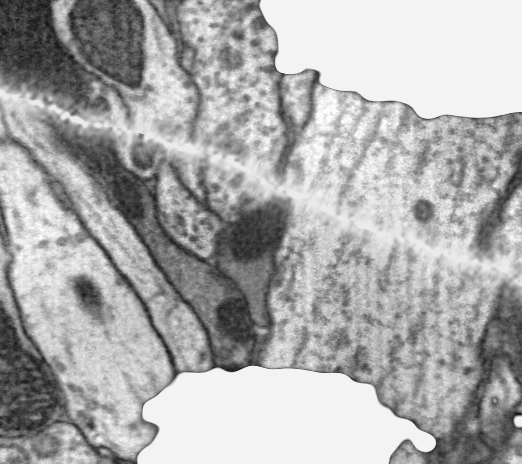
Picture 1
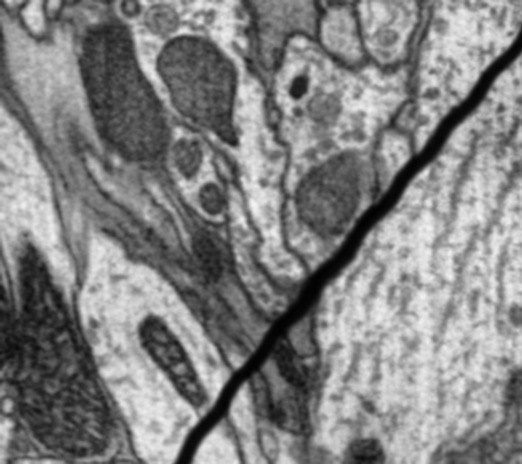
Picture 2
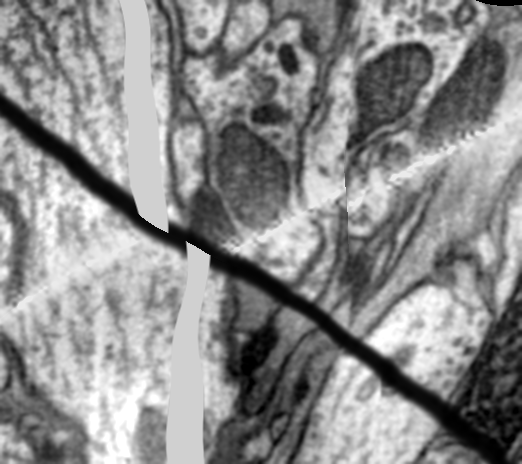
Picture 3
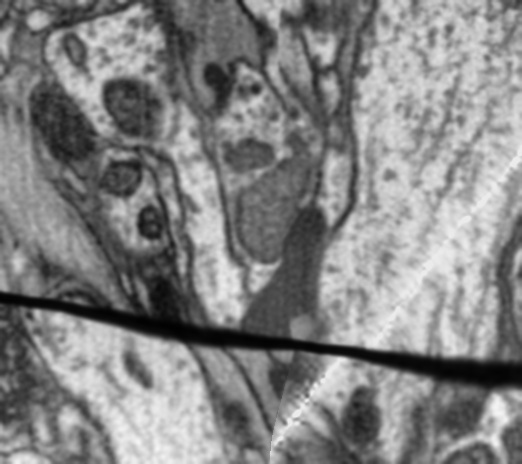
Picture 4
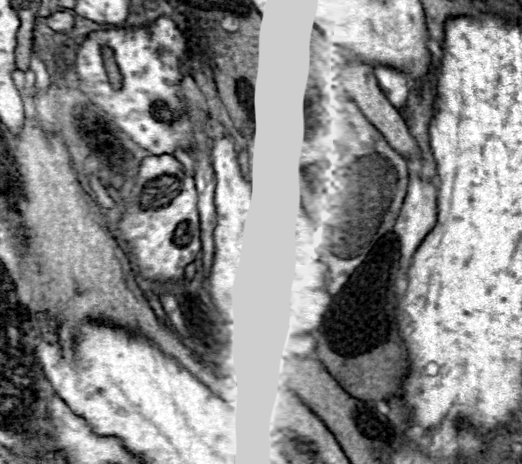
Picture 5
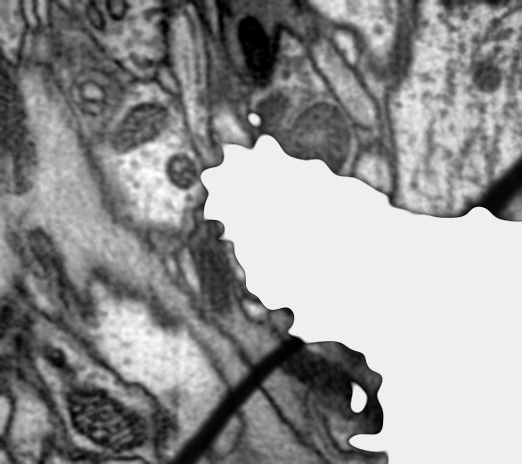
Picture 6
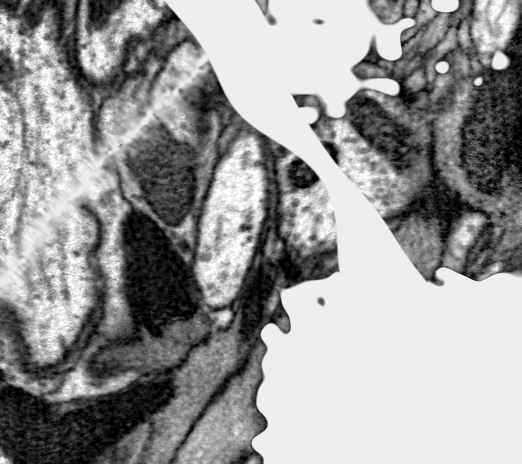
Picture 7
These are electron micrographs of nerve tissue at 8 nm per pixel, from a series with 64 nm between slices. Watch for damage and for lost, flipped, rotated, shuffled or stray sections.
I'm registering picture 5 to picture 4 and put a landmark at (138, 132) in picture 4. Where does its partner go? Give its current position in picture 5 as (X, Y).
(182, 142)

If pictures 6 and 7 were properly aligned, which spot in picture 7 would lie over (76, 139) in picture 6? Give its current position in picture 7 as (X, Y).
(425, 134)

